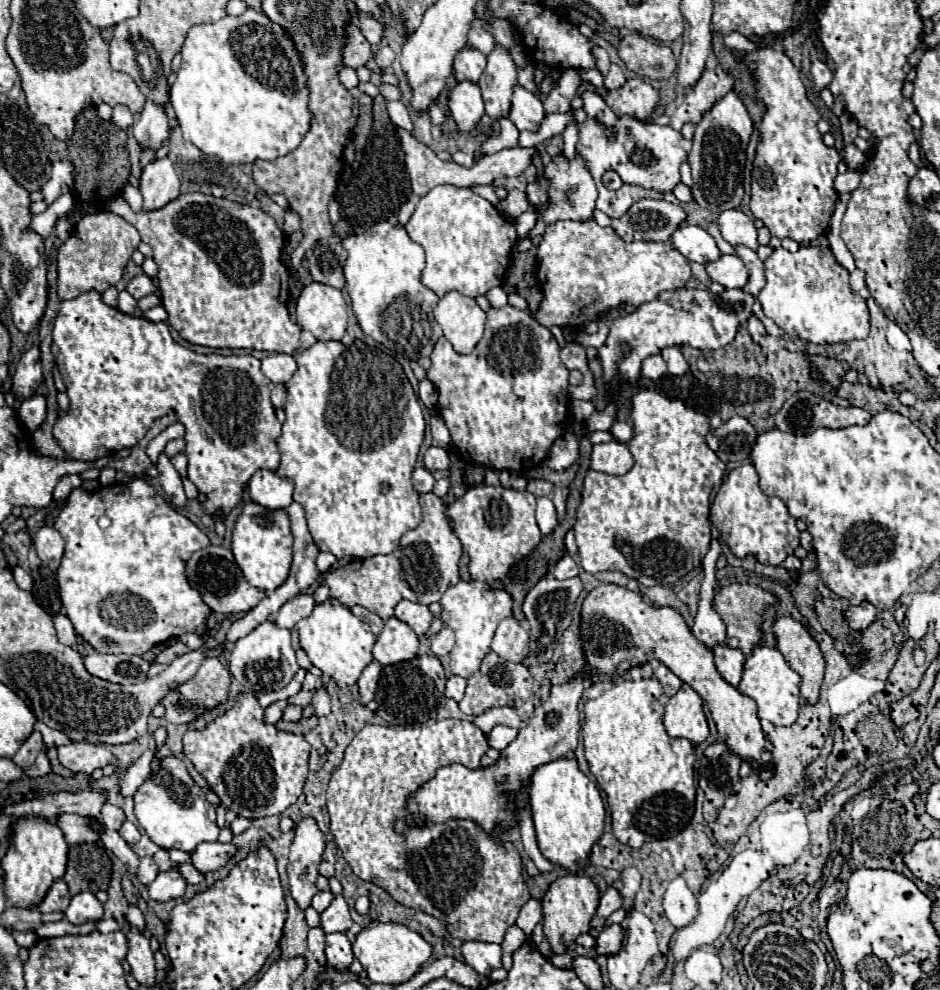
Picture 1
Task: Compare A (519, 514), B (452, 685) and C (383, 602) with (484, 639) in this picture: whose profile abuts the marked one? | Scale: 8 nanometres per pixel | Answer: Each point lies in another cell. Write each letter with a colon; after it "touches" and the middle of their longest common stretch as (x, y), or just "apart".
A: touches (480, 581)
B: touches (459, 675)
C: touches (449, 587)

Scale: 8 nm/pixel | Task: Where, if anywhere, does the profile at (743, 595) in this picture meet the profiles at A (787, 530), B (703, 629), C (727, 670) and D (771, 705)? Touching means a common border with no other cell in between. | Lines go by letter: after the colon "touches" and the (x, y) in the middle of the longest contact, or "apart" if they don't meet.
A: apart
B: touches (720, 616)
C: touches (735, 648)
D: touches (753, 650)

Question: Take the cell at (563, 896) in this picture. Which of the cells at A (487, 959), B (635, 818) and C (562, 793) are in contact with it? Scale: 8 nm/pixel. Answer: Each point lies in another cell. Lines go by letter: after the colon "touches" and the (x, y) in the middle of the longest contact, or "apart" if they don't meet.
A: apart
B: apart
C: touches (573, 871)

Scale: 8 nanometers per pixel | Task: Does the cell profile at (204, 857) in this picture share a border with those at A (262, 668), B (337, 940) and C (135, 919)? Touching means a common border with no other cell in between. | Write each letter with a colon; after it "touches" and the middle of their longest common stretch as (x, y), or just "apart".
A: apart
B: apart
C: apart

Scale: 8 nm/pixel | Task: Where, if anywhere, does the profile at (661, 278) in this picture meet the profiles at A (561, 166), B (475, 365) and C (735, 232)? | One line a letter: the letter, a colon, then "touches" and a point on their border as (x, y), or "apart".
A: touches (563, 220)
B: touches (539, 323)
C: apart

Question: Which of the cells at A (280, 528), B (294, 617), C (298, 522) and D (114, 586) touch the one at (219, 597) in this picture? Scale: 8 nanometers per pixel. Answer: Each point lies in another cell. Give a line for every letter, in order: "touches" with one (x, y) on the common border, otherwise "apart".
A: touches (243, 574)
B: apart
C: touches (250, 609)
D: touches (189, 582)

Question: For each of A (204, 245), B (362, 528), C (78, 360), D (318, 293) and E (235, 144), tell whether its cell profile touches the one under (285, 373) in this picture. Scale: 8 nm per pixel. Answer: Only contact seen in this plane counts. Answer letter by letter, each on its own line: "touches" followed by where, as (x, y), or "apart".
A: touches (281, 353)
B: touches (295, 370)
C: touches (265, 374)
D: apart
E: apart

